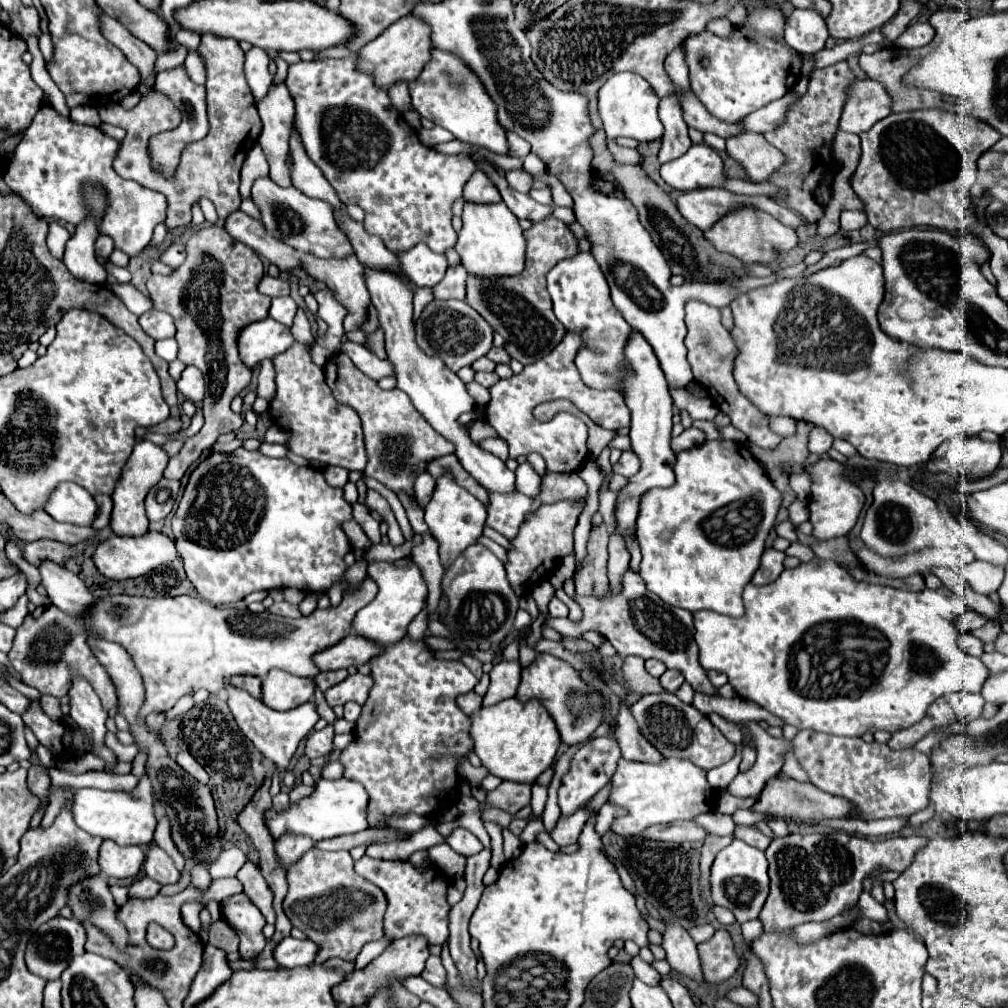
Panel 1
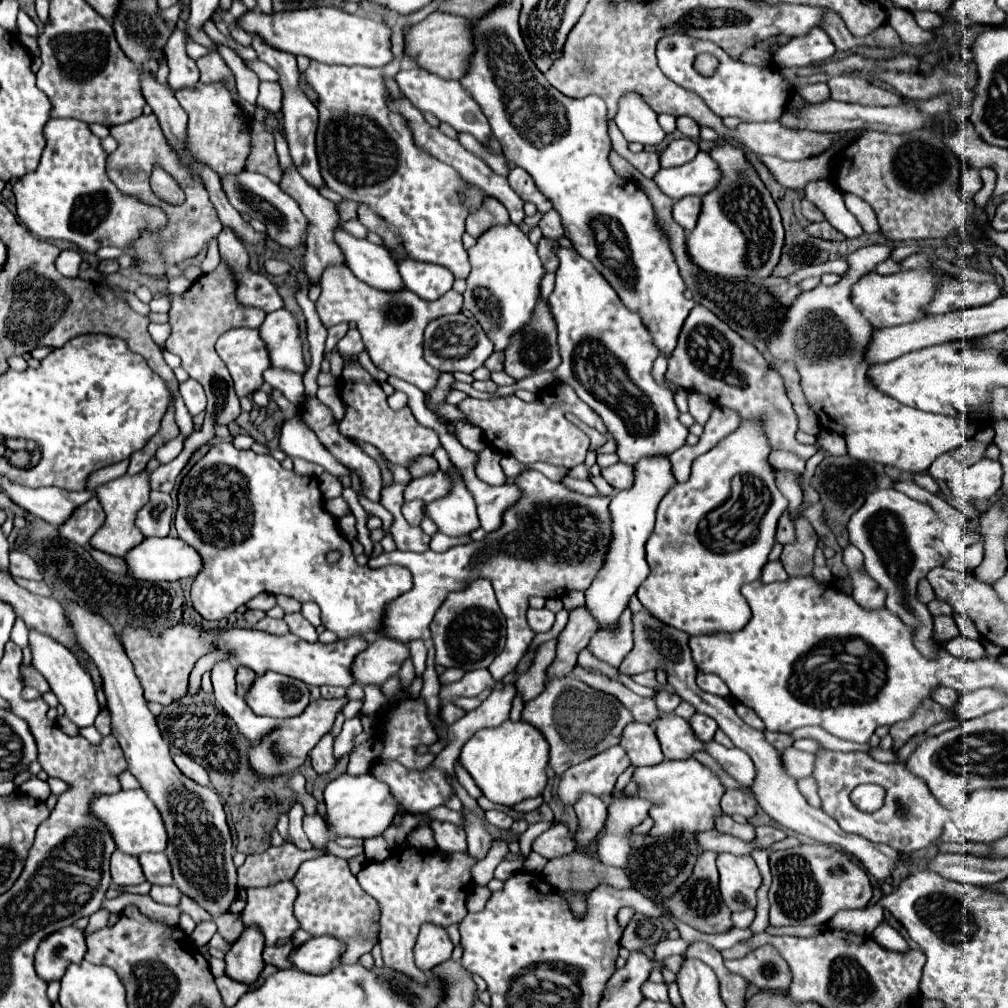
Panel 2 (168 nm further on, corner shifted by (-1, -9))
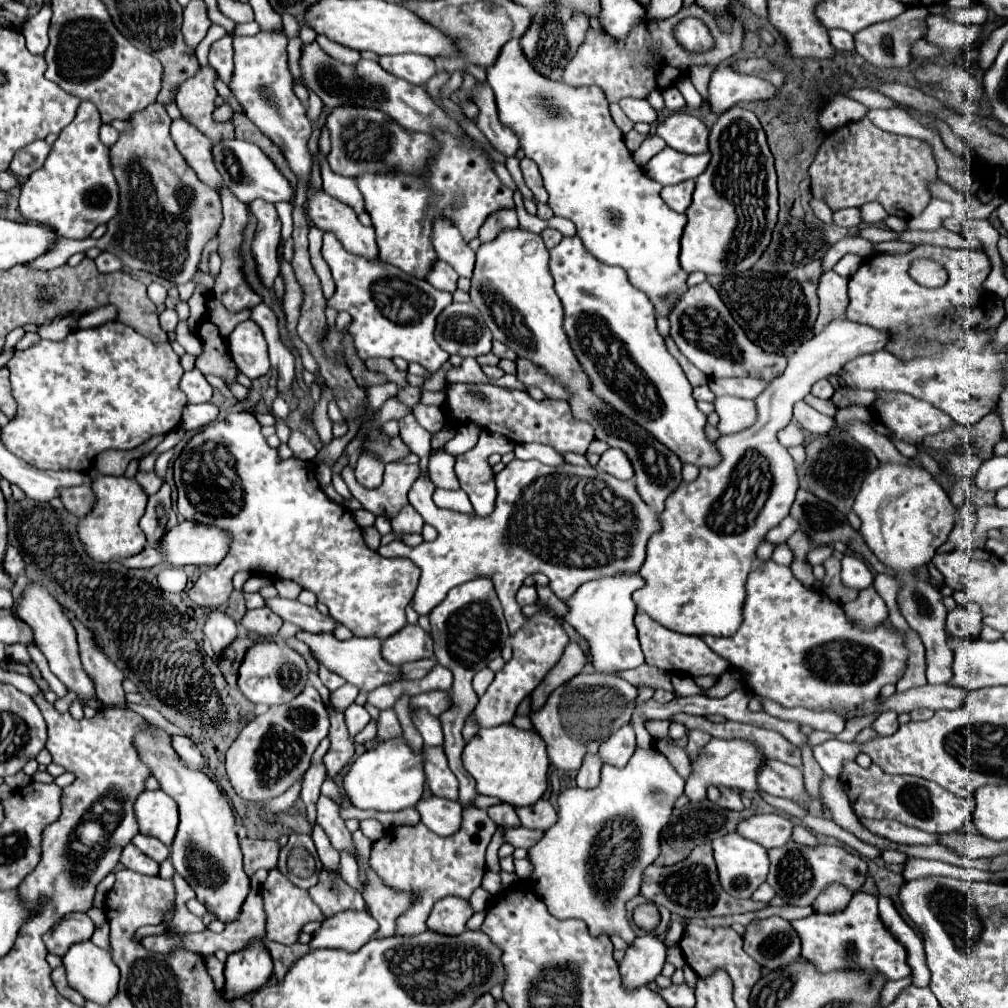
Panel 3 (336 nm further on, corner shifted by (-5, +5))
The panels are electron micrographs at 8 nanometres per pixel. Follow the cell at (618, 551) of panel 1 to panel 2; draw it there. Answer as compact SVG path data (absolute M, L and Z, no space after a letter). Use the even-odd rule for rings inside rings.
M627 608L617 624L615 630L599 630L589 646L587 646L599 660L619 668L623 658L633 648L633 622L631 622L631 610Z

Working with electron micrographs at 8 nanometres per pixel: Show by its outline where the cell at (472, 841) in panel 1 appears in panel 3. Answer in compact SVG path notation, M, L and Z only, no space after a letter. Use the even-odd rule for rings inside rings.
M431 796L429 800L419 802L415 808L421 814L421 822L439 836L451 836L461 828L463 808L459 802Z

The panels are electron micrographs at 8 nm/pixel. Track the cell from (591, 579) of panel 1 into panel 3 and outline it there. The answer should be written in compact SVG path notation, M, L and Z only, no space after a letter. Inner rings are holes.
M569 642L559 658L559 662L547 672L547 676L543 678L543 682L533 690L533 710L537 710L537 706L543 704L543 700L549 698L549 694L561 686L563 682L571 680L575 674L583 672L583 668L587 666L585 654L581 652L577 642Z

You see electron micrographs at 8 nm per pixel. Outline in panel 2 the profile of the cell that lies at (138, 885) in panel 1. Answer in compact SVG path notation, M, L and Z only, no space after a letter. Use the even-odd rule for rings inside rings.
M173 884L171 886L153 886L149 896L159 902L159 904L167 904L167 906L177 906L179 900L181 900L181 892L179 888L175 888Z

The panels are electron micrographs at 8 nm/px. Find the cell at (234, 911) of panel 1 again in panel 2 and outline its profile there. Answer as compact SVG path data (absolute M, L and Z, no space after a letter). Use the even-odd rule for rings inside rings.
M247 926L245 930L247 932L243 932L241 938L233 944L233 948L225 954L225 974L235 982L253 984L265 968L265 962L261 958L265 940L257 928Z

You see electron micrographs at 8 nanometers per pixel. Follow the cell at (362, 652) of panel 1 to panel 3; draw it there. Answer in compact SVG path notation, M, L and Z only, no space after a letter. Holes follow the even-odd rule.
M405 624L399 632L383 640L381 656L393 666L421 658L433 658L433 640L421 630L421 626Z

